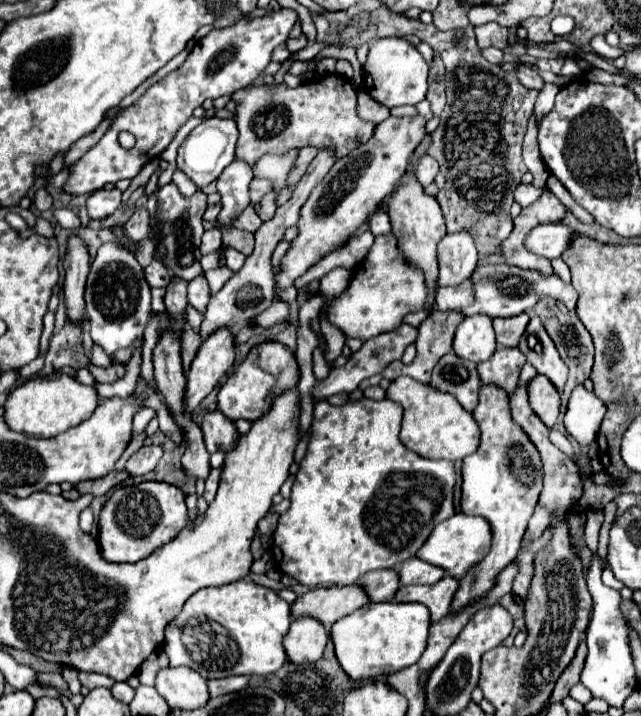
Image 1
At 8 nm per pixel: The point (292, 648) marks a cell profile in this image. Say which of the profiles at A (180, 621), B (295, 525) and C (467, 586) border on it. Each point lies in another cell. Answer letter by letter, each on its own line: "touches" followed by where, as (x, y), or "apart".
A: touches (283, 638)
B: apart
C: apart

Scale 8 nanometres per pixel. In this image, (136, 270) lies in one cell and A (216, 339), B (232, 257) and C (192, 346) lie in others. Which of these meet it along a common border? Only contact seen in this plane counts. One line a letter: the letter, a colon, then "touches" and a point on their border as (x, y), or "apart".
A: apart
B: apart
C: apart

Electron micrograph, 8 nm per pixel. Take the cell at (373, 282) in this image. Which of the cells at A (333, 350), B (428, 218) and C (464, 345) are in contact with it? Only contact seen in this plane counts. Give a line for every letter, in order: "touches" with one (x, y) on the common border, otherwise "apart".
A: touches (334, 325)
B: touches (413, 265)
C: apart

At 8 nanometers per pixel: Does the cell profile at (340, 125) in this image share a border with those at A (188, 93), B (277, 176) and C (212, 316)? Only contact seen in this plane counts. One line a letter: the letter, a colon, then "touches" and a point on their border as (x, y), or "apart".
A: touches (241, 88)
B: touches (274, 153)
C: touches (332, 150)

